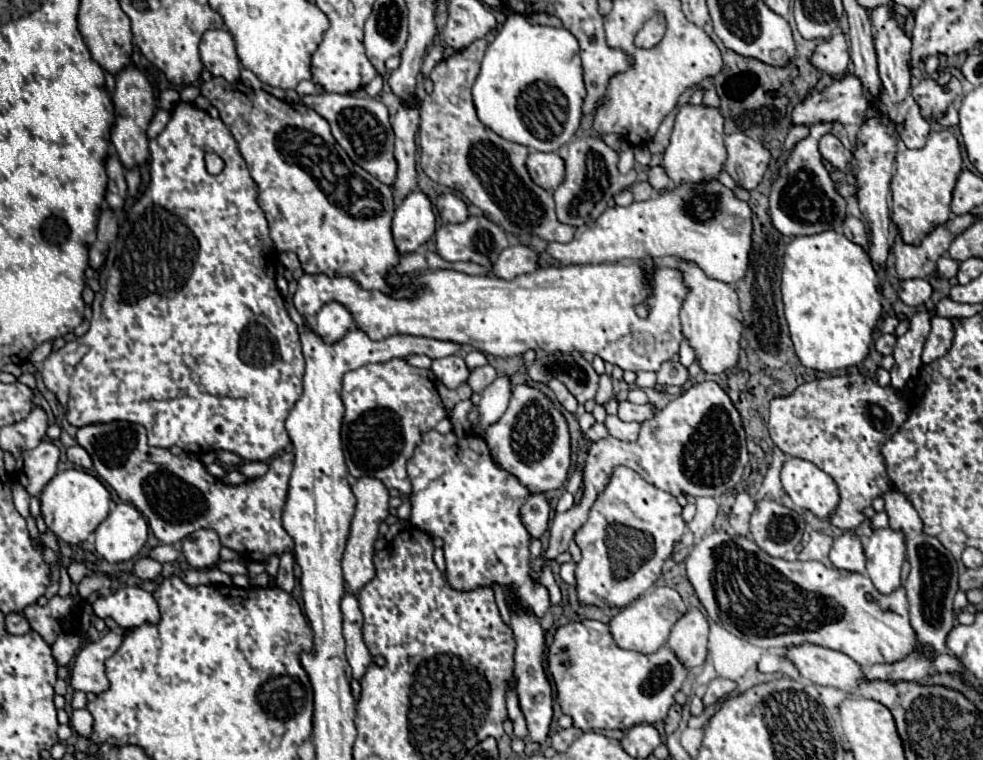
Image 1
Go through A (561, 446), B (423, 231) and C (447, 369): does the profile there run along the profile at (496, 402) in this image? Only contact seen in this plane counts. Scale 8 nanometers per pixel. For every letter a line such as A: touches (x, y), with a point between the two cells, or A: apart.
A: touches (503, 412)
B: apart
C: apart

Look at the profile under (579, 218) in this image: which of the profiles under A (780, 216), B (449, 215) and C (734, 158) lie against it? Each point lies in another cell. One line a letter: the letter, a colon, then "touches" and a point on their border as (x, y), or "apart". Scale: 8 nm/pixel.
A: apart
B: apart
C: apart

